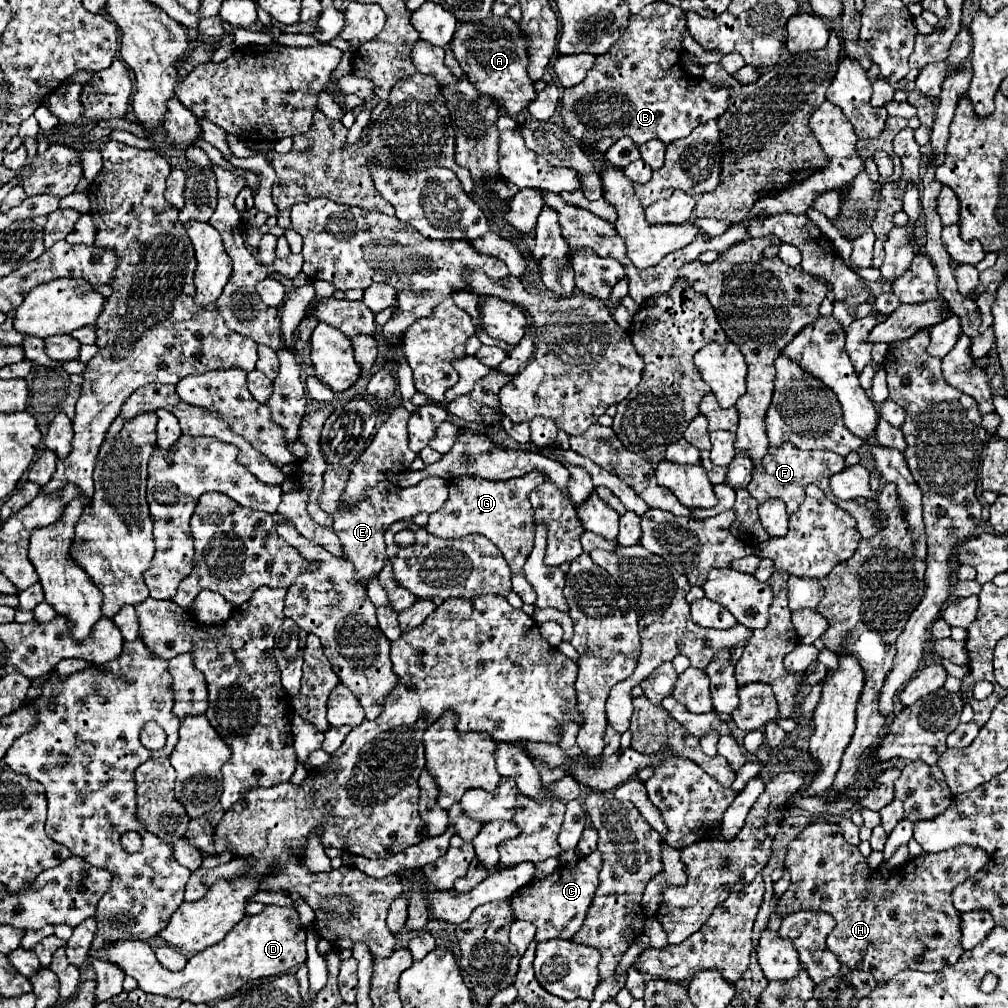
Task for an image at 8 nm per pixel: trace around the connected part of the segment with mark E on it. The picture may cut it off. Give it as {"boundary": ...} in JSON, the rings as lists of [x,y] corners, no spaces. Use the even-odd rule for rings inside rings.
{"boundary":[[[342,467],[328,469],[324,473],[324,485],[322,485],[318,501],[320,501],[320,507],[324,507],[326,513],[334,521],[332,529],[342,543],[344,559],[356,567],[356,579],[366,587],[368,581],[380,573],[380,569],[384,567],[384,561],[388,559],[386,557],[386,545],[384,545],[386,529],[392,523],[412,519],[414,515],[418,515],[422,511],[426,511],[426,513],[438,511],[448,497],[448,485],[440,477],[426,477],[418,485],[406,487],[406,489],[392,485],[388,481],[382,481],[374,489],[370,489],[368,497],[364,501],[360,501],[352,511],[340,511],[340,507],[338,507],[340,505],[340,493],[342,493],[346,481],[348,481],[348,469],[342,469]]]}

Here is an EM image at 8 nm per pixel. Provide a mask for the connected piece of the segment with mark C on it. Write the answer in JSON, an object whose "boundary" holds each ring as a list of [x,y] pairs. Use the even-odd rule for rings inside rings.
{"boundary":[[[598,851],[586,855],[576,863],[576,869],[568,869],[568,865],[558,865],[554,873],[550,873],[546,879],[532,881],[524,885],[524,889],[518,889],[510,899],[510,907],[514,913],[514,919],[526,919],[536,925],[536,941],[548,941],[548,939],[572,939],[574,933],[582,927],[586,911],[592,903],[596,883],[598,883],[598,871],[602,867],[602,857]]]}

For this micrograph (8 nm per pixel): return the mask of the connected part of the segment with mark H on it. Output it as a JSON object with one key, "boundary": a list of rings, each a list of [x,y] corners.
{"boundary":[[[814,821],[788,845],[786,867],[790,869],[792,881],[788,891],[778,899],[776,913],[786,917],[788,913],[804,909],[832,915],[836,925],[826,939],[826,947],[842,965],[848,969],[868,971],[878,983],[890,981],[904,969],[940,971],[946,965],[954,965],[964,953],[960,945],[960,911],[952,905],[952,889],[980,871],[986,863],[988,855],[984,849],[960,845],[940,853],[922,853],[896,867],[894,873],[888,873],[888,877],[882,877],[880,869],[872,869],[856,845],[848,845],[848,841],[844,841],[836,823]]]}

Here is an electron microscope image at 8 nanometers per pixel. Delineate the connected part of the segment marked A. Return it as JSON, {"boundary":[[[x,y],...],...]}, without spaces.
{"boundary":[[[486,17],[482,23],[462,23],[452,39],[452,51],[462,71],[482,95],[490,95],[508,115],[522,113],[536,97],[534,81],[528,77],[526,41],[520,37],[518,25],[510,17]]]}

